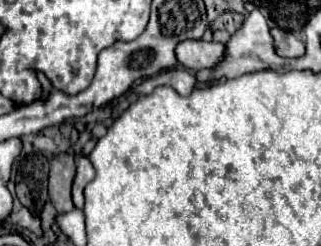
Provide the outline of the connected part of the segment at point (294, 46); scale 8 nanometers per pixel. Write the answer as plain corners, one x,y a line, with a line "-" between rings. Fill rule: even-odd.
275,26
271,29
271,35
275,37
275,51
279,57
301,57
305,53
303,41
297,39
293,33

